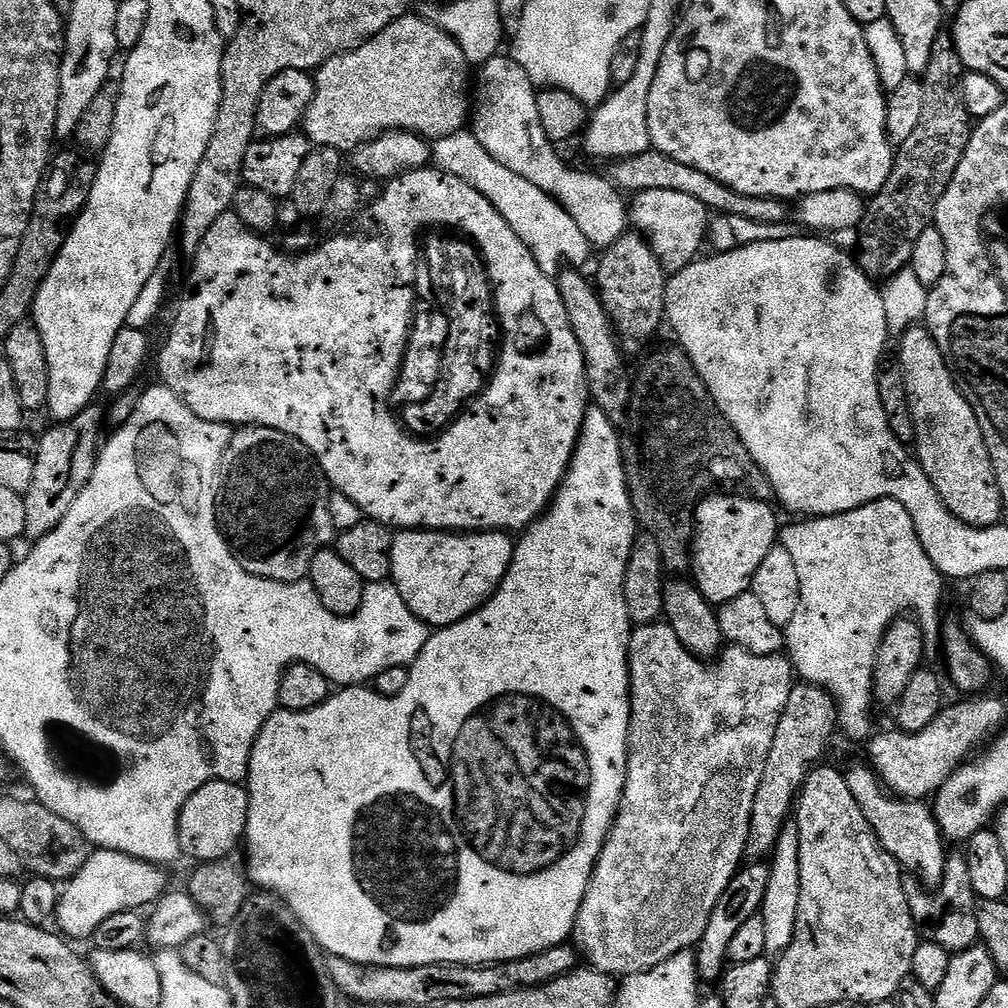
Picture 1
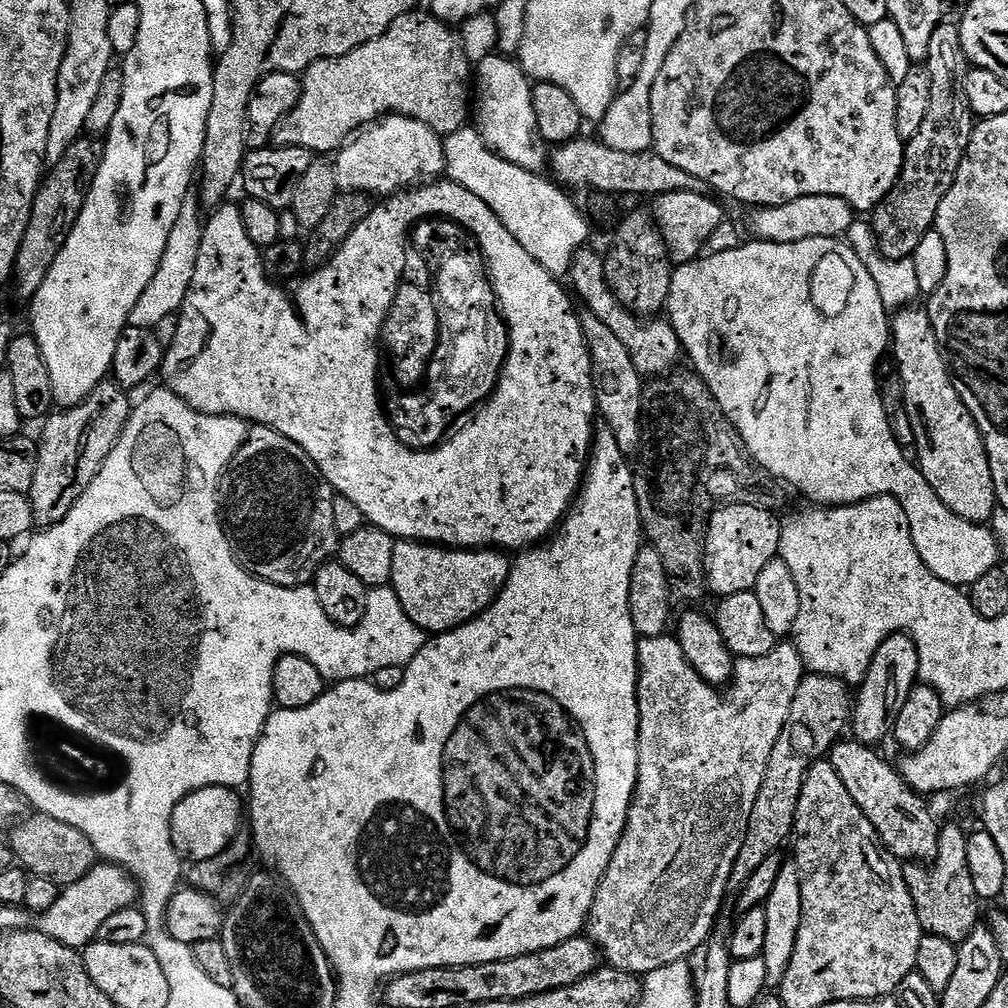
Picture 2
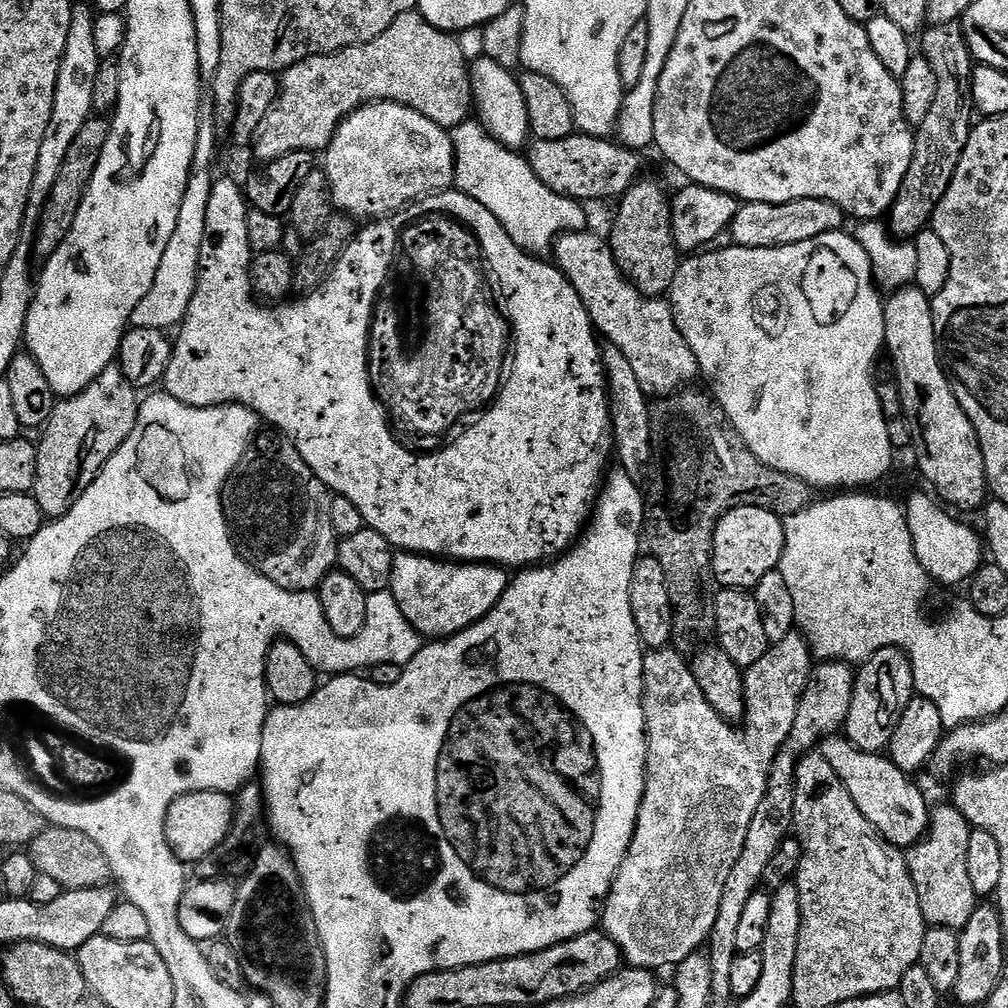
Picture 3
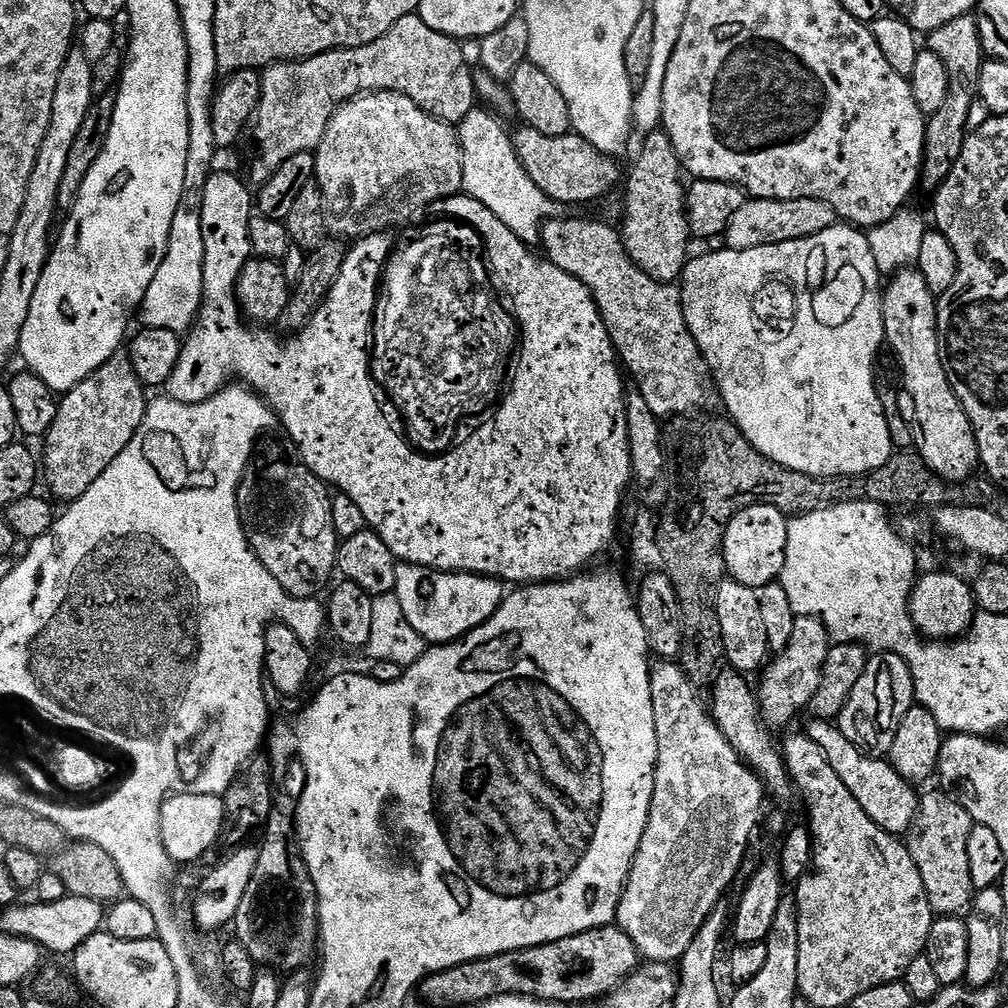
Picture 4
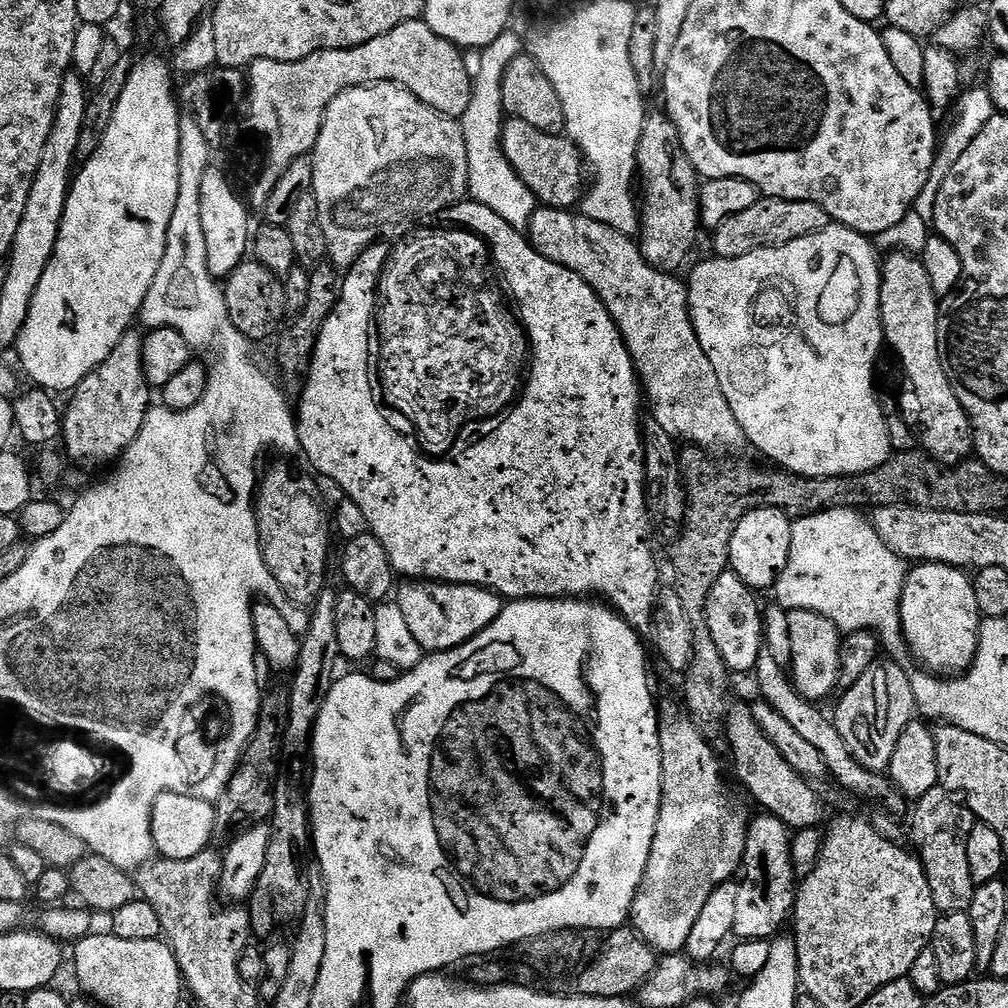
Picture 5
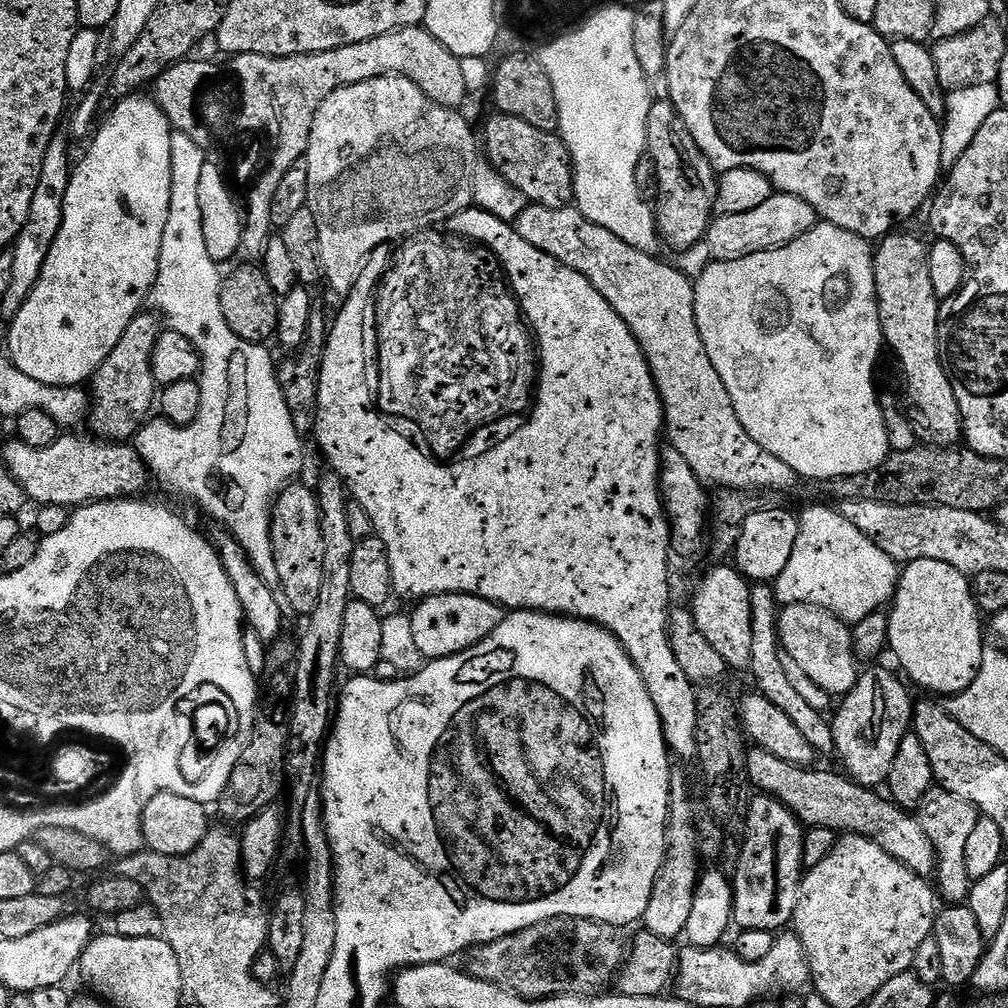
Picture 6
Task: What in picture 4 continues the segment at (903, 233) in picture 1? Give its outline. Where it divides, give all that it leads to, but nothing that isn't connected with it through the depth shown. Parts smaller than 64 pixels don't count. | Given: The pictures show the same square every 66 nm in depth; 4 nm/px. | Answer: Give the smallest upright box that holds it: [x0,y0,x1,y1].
[920,14,986,190]

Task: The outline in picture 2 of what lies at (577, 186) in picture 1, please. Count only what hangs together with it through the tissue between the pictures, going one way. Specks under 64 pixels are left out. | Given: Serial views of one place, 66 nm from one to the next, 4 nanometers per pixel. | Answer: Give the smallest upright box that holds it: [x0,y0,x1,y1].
[474,52,550,173]

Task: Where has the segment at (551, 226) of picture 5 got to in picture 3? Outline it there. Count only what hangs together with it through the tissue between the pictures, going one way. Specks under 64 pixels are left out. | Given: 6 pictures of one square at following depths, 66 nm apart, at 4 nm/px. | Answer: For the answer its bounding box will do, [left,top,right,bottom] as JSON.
[554,230,700,398]

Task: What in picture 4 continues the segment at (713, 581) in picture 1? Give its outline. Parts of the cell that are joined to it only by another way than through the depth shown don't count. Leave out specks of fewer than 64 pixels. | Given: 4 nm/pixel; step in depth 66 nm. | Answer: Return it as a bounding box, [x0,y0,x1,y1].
[724,504,789,589]

